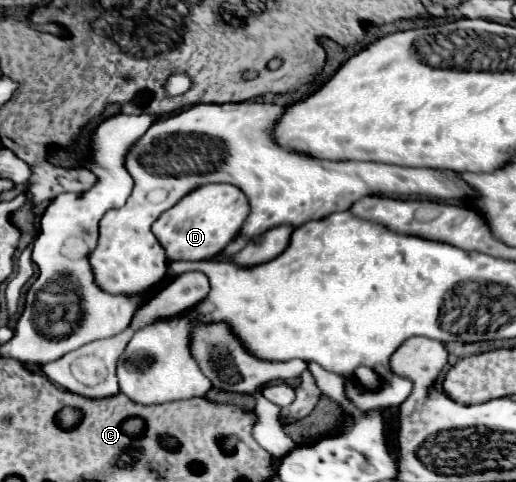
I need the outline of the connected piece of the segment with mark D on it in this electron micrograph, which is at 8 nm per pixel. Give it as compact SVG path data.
M204 184L160 214L152 224L152 234L166 250L168 260L208 260L220 254L236 238L248 212L248 198L240 188L232 184Z

